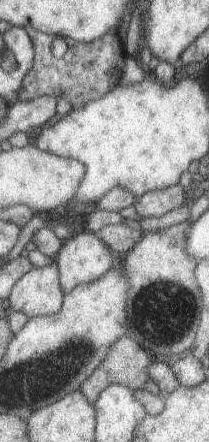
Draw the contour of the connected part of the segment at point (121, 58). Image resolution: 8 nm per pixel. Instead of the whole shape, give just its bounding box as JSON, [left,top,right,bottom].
[21,28,127,110]

